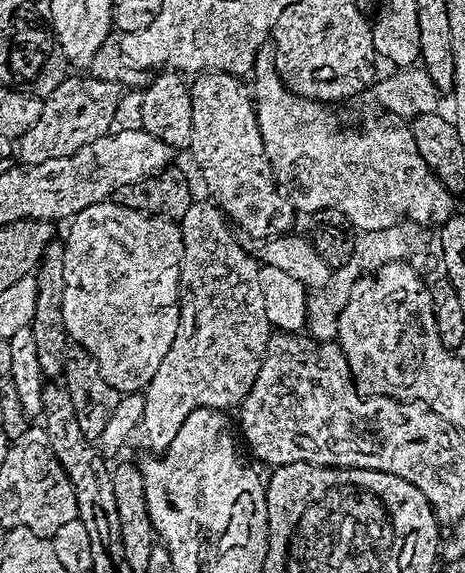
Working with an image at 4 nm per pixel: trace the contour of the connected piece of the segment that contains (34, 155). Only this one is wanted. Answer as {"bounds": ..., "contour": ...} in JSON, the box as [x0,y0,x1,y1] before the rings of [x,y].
{"bounds":[16,74,123,166],"contour":[[[89,74],[67,75],[60,86],[56,86],[56,90],[42,100],[40,118],[36,118],[30,129],[16,141],[16,152],[24,152],[16,154],[17,159],[26,166],[39,164],[48,162],[48,158],[64,158],[80,150],[80,146],[96,142],[96,138],[107,135],[116,104],[123,93],[119,85],[95,80]]]}

